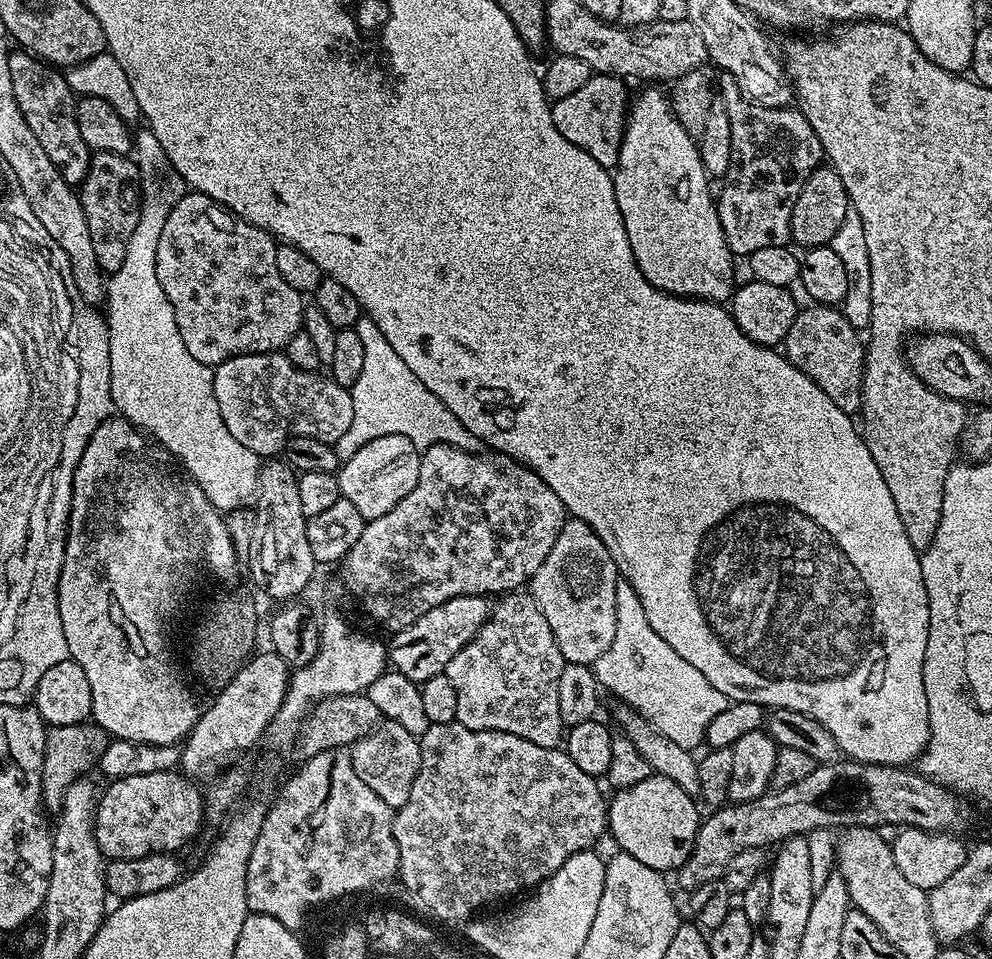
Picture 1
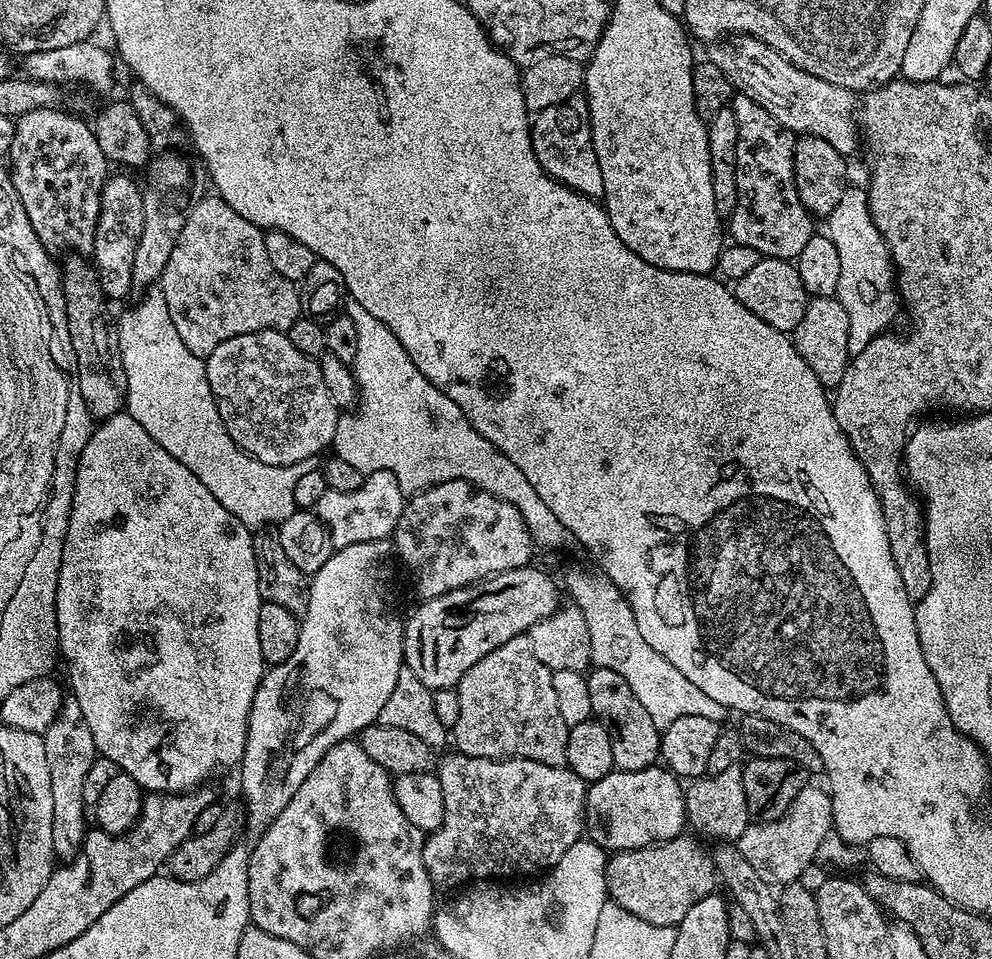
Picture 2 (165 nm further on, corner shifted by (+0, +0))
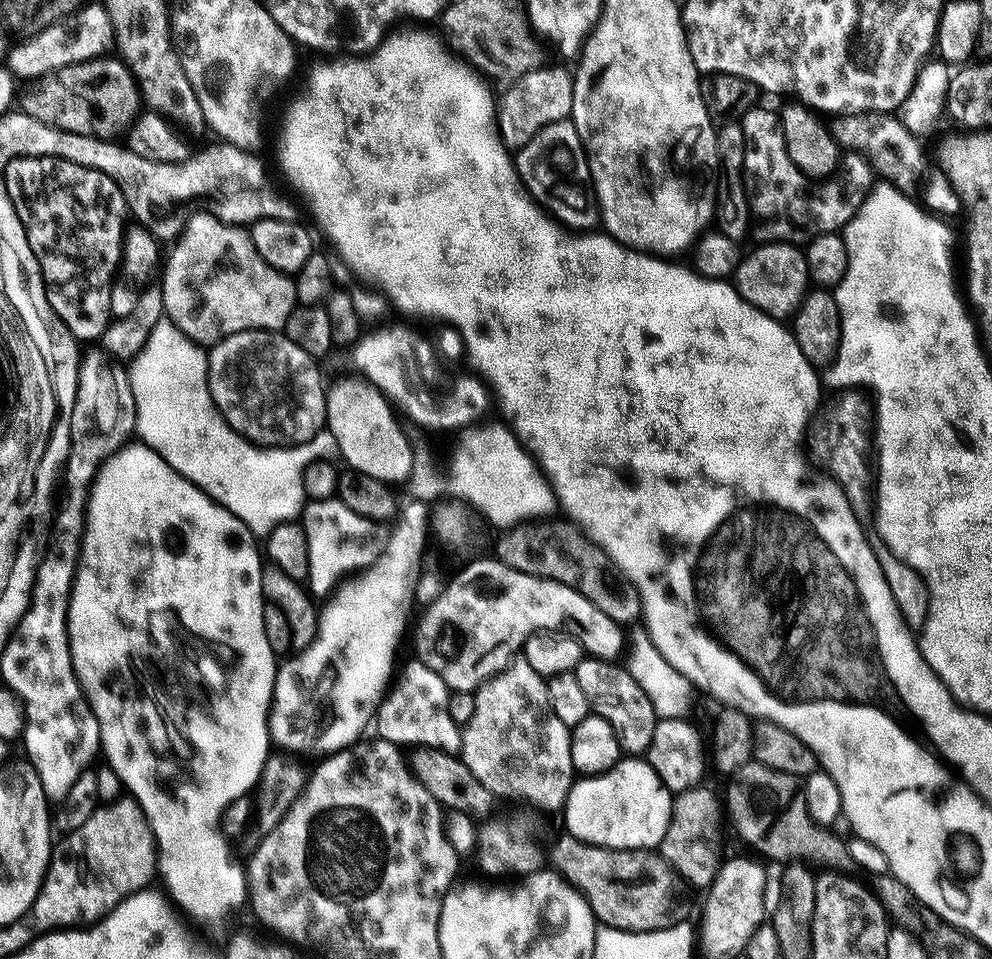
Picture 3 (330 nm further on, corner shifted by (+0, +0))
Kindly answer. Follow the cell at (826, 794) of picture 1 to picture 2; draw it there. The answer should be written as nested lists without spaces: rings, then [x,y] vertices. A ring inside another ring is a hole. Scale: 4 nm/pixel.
[[[681,834],[659,844],[626,850],[622,854],[626,858],[626,895],[615,903],[656,926],[680,924],[694,902],[702,902],[702,898],[713,895],[718,888],[716,866],[703,846],[695,835]]]

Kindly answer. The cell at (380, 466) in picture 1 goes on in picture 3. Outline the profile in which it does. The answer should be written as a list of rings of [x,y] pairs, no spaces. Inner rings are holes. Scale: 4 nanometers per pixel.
[[[339,498],[313,500],[305,503],[302,513],[302,527],[306,534],[306,546],[310,554],[310,570],[306,581],[313,597],[327,597],[345,578],[375,564],[382,551],[382,544],[376,541],[373,521],[354,514]]]

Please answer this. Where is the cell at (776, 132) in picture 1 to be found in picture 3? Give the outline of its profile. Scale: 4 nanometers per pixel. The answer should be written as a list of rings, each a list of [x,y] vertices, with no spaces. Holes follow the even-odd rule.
[[[757,106],[741,117],[738,123],[742,134],[746,134],[742,184],[752,211],[750,232],[753,237],[757,236],[760,244],[804,246],[812,237],[840,232],[845,224],[852,221],[852,215],[868,197],[874,183],[874,169],[863,155],[849,155],[852,157],[849,160],[847,157],[842,164],[844,176],[837,175],[831,181],[832,192],[823,192],[820,188],[811,188],[809,177],[804,176],[794,162],[790,162],[780,117],[775,111]]]

